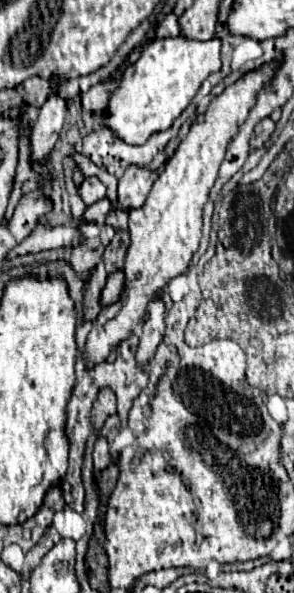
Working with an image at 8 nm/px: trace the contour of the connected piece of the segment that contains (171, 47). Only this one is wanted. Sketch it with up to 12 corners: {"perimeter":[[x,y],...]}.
{"perimeter":[[218,39],[148,43],[102,125],[142,145],[220,71]]}

